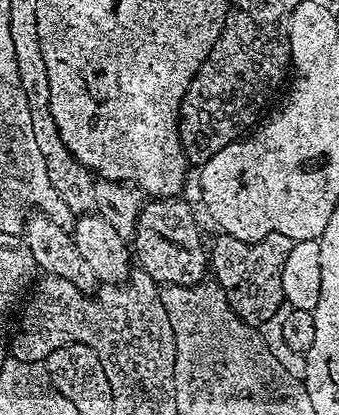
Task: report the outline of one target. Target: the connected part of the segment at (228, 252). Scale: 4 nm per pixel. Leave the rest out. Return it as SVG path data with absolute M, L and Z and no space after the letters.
M273 233L259 241L241 241L235 237L218 235L208 249L208 265L213 280L224 291L232 311L246 325L259 327L283 308L282 272L288 251L294 246L288 235Z

